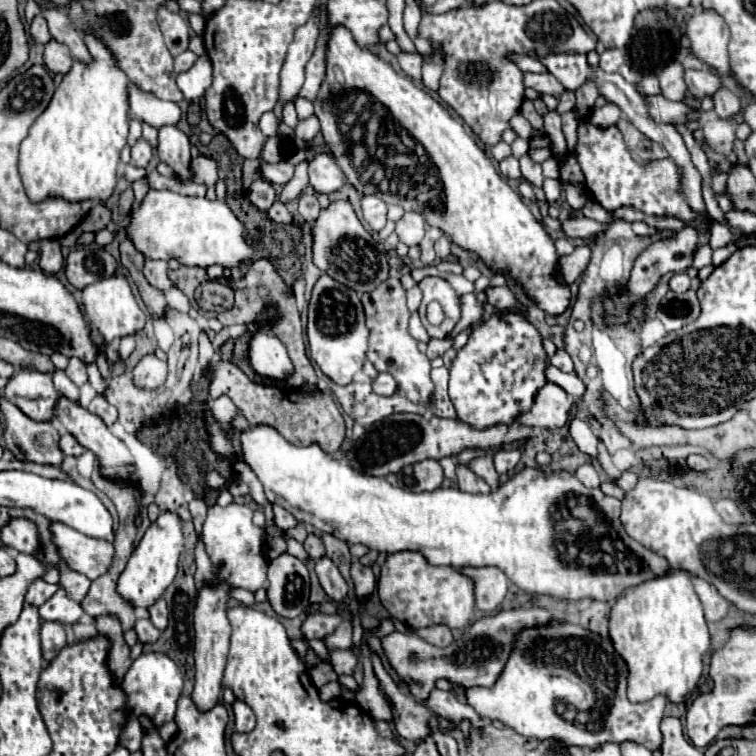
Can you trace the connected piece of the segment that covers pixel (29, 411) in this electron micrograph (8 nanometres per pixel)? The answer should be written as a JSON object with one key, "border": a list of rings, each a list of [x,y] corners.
{"border":[[[27,369],[9,379],[3,395],[33,421],[51,421],[51,417],[55,415],[55,405],[61,397],[49,373]]]}

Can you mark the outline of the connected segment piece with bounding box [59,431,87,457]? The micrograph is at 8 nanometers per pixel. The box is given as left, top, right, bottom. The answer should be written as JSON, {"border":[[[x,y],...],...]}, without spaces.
{"border":[[[67,431],[61,433],[59,449],[63,451],[63,455],[73,455],[73,457],[79,457],[79,455],[83,455],[83,453],[87,451],[87,449],[81,447],[81,445],[77,443],[77,439],[75,439],[71,433],[67,433]]]}

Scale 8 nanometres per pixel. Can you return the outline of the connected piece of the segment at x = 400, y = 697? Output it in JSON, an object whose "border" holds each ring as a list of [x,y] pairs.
{"border":[[[379,659],[373,661],[373,667],[375,667],[375,675],[379,679],[381,693],[387,693],[391,697],[391,701],[395,703],[393,723],[395,723],[397,735],[403,739],[413,739],[413,741],[421,741],[427,735],[431,735],[429,720],[434,713],[417,702],[411,695],[403,693],[395,685],[395,681],[389,673],[381,673]]]}

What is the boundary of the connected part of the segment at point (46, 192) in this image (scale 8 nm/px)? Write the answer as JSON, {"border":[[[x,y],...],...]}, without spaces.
{"border":[[[85,33],[85,41],[89,51],[93,53],[91,65],[81,65],[79,61],[73,63],[73,69],[63,77],[63,83],[55,89],[51,103],[47,109],[33,121],[27,137],[21,143],[21,157],[19,157],[19,173],[27,191],[29,201],[41,203],[45,199],[65,199],[69,203],[99,199],[107,201],[117,185],[117,167],[119,167],[119,153],[127,143],[129,133],[129,103],[127,103],[127,75],[117,67],[113,55],[97,37]]]}

